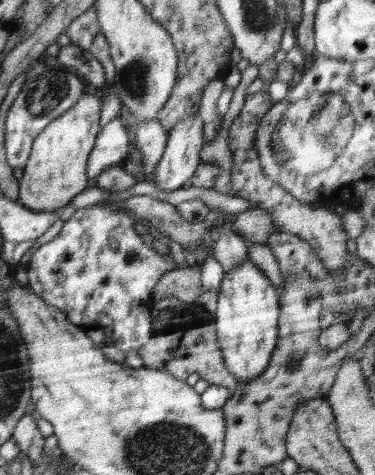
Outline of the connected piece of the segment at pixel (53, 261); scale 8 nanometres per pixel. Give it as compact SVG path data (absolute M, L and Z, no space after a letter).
M92 205L80 208L63 224L58 236L31 255L26 267L28 286L36 295L63 311L75 326L86 330L113 326L117 345L125 354L137 352L153 337L153 288L165 272L177 269L175 261L171 264L164 256L147 248L135 231L137 220L135 214L115 207Z

